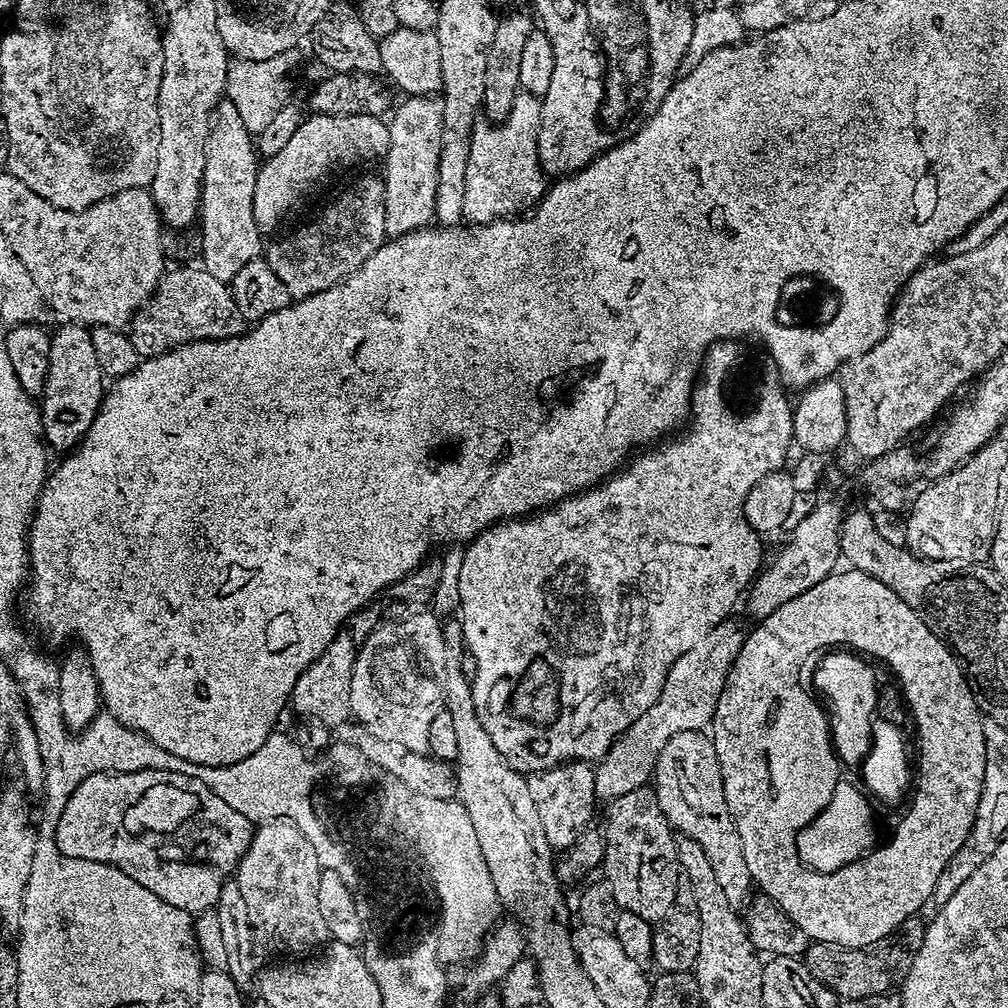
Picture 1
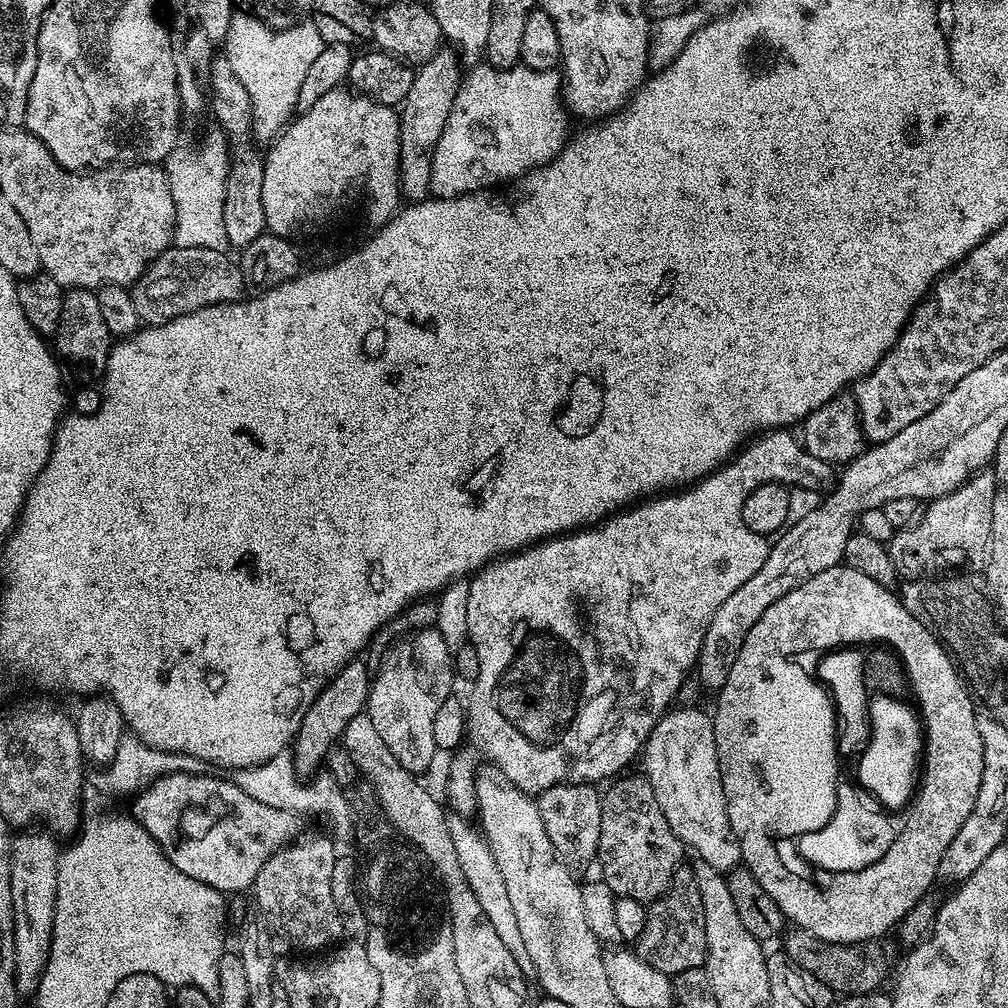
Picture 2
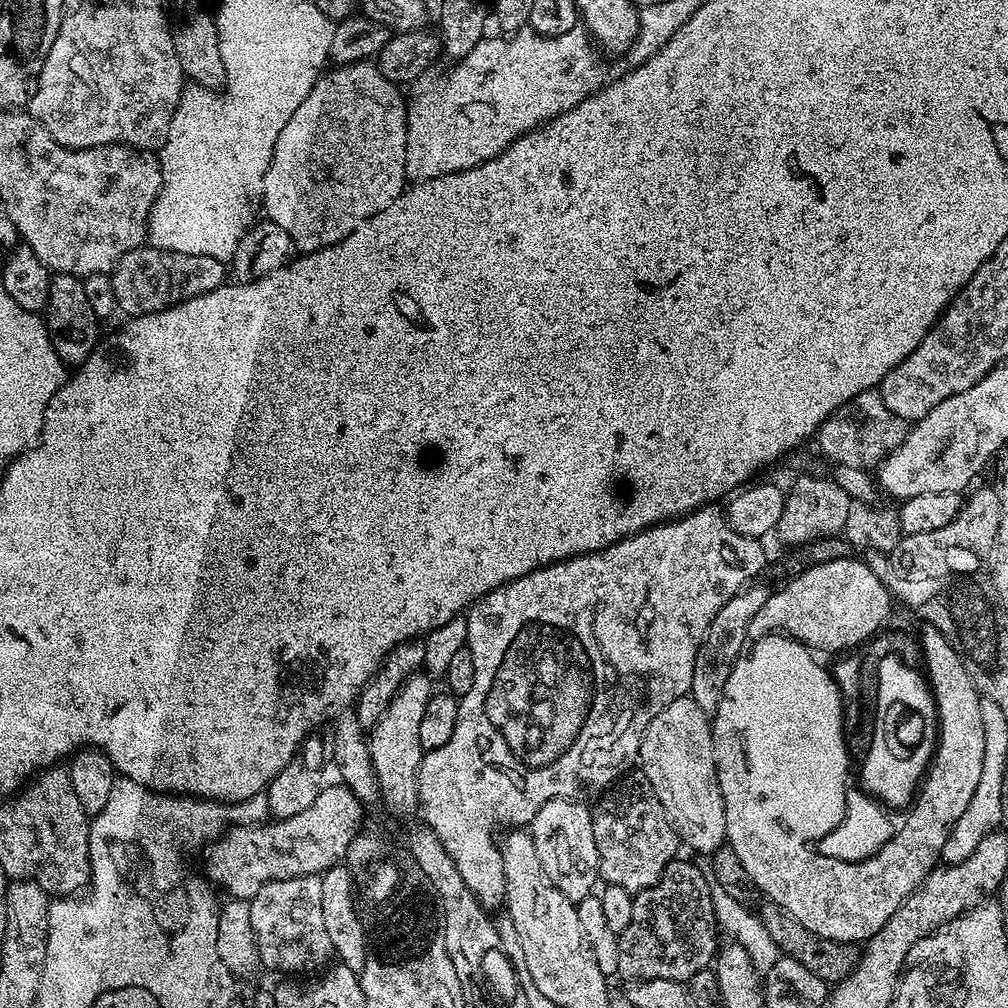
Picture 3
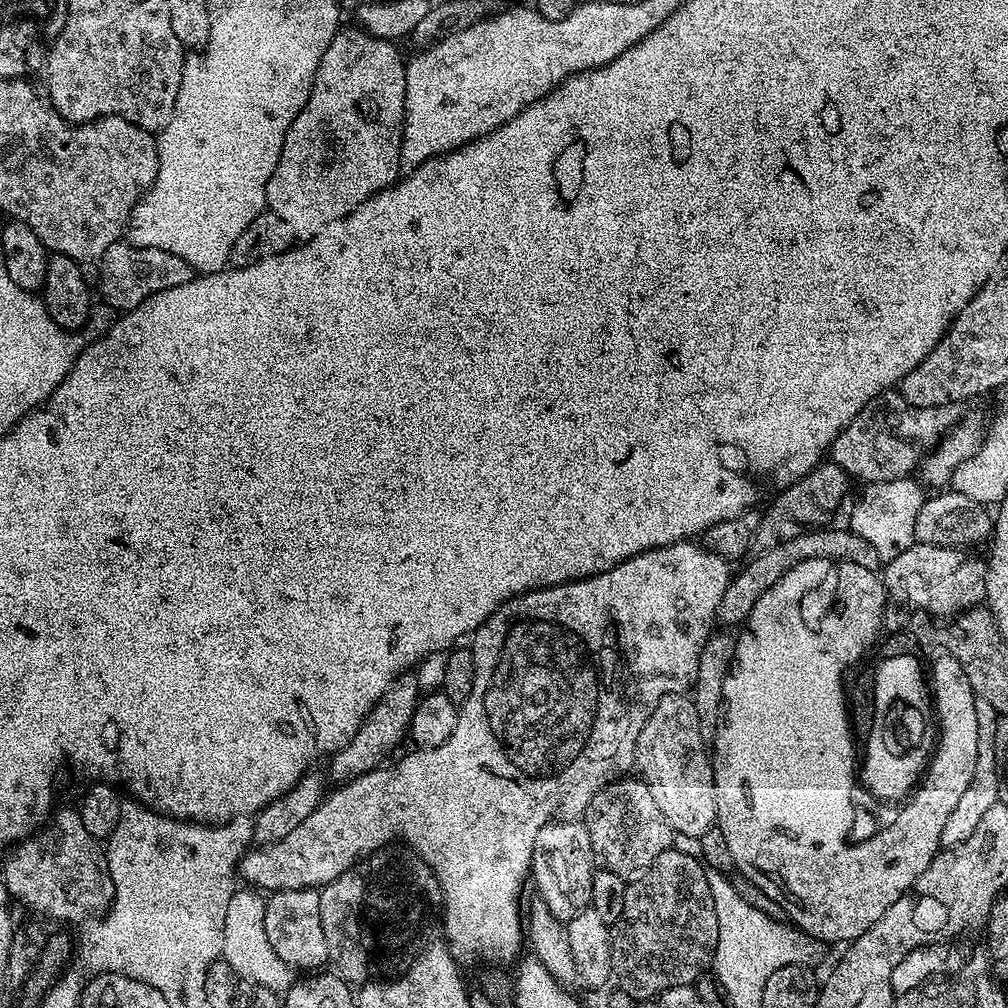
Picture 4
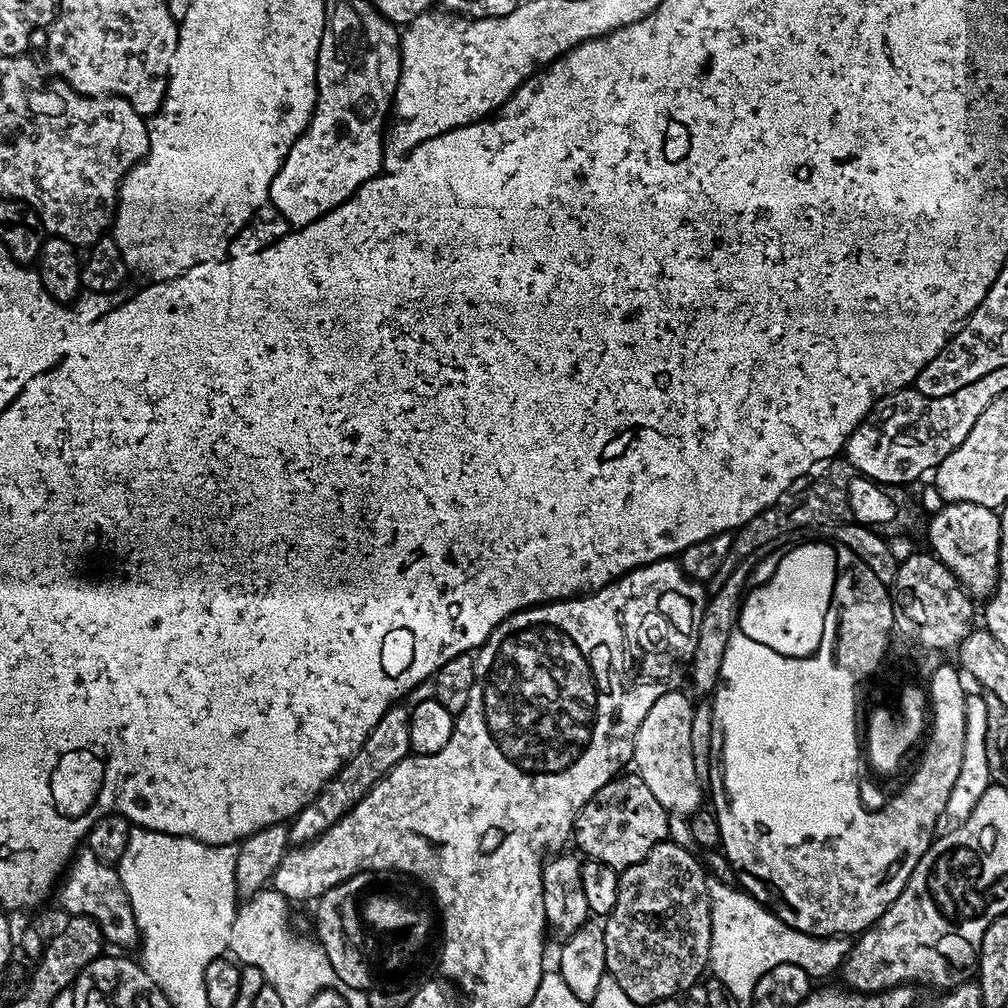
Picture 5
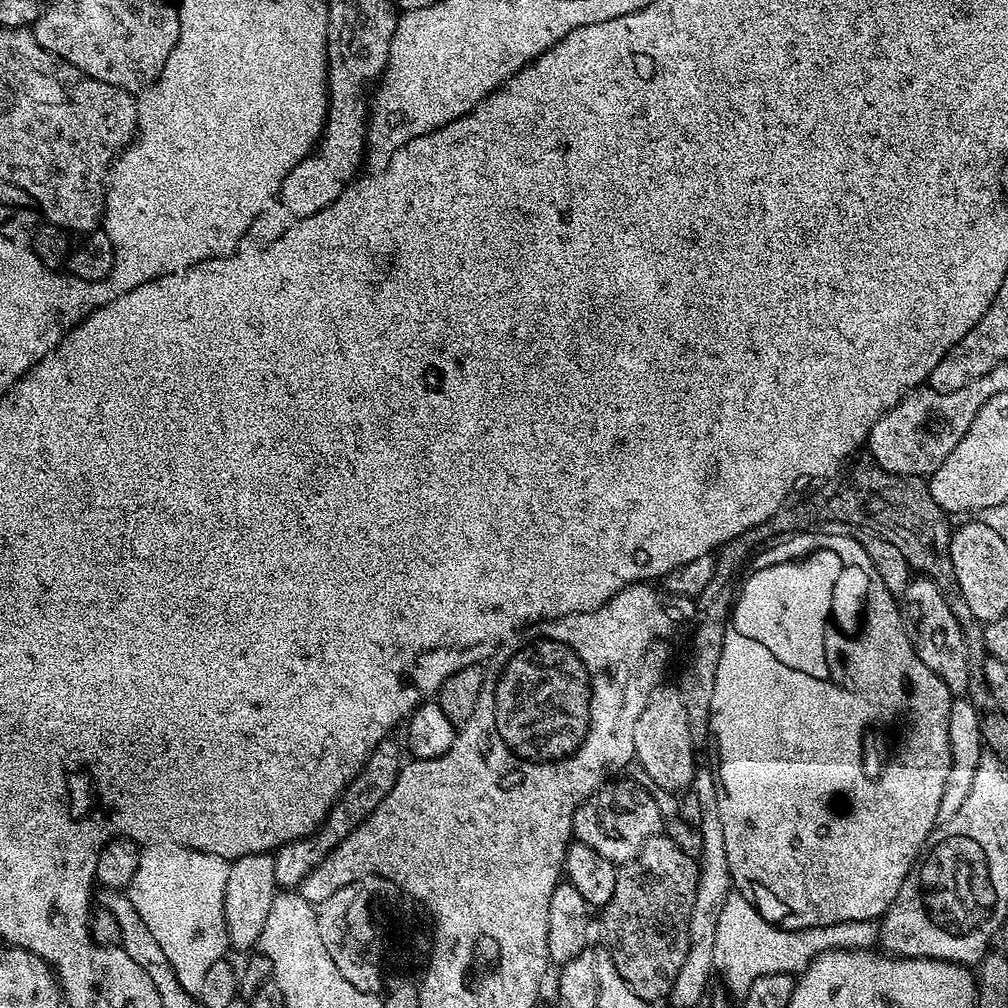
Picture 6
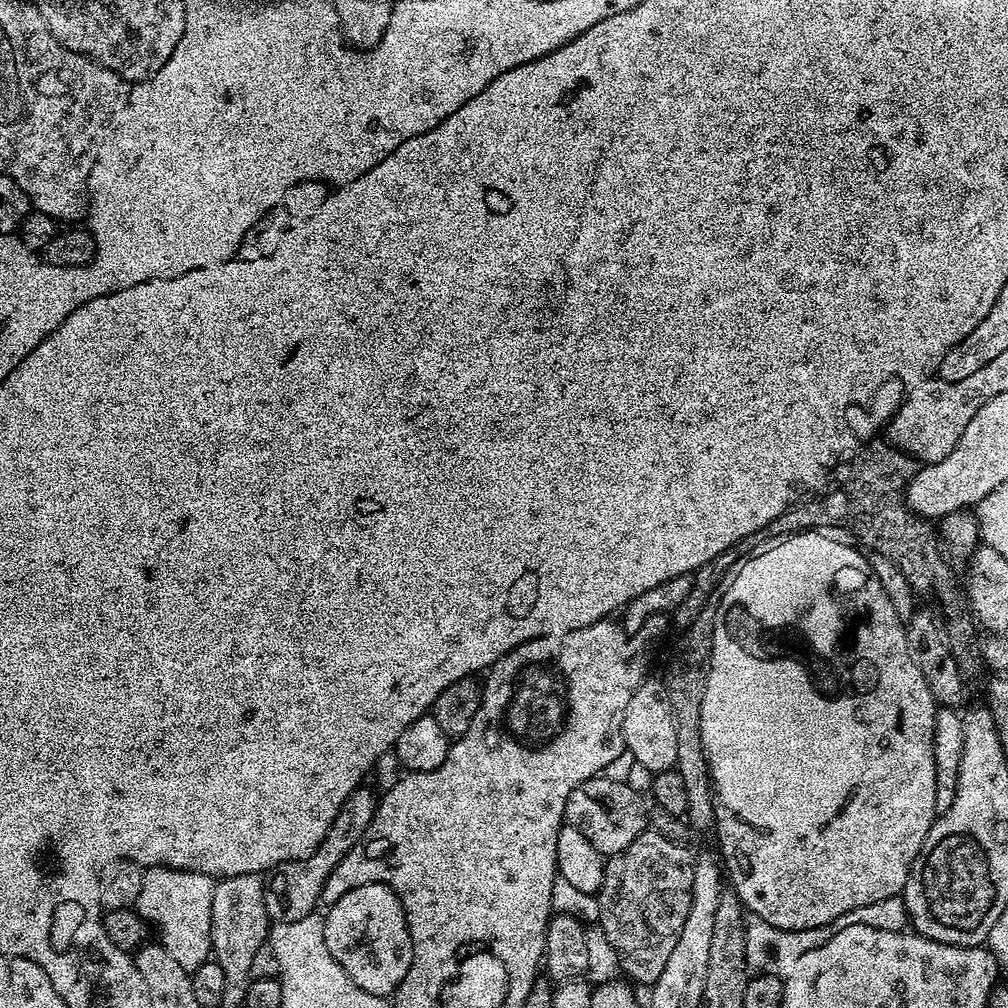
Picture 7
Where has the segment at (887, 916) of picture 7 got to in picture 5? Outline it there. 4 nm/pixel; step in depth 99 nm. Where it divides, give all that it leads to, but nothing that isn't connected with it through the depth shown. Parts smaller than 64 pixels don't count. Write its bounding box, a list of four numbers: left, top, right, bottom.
[708,878,853,1005]

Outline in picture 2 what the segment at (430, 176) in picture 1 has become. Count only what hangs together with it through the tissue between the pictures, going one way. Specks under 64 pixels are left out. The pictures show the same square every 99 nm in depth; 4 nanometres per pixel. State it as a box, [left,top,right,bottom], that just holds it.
[399,46,462,202]

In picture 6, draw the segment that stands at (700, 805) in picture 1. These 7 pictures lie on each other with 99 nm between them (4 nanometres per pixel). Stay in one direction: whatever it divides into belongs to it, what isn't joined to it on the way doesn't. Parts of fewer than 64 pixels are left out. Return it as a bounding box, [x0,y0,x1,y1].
[634,687,698,793]

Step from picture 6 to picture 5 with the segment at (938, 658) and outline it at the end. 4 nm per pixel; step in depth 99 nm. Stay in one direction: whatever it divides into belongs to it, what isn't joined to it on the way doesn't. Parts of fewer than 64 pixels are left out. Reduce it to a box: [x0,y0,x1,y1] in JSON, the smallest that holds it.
[896,550,974,652]

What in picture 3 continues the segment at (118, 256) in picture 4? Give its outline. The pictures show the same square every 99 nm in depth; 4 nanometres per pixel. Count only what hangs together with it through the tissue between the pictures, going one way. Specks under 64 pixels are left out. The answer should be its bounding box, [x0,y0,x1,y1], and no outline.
[112,246,226,318]

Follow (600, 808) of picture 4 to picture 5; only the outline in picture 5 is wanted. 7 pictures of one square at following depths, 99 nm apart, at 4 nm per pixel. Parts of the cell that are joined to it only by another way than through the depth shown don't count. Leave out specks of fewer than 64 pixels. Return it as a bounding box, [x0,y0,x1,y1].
[574,774,670,870]

